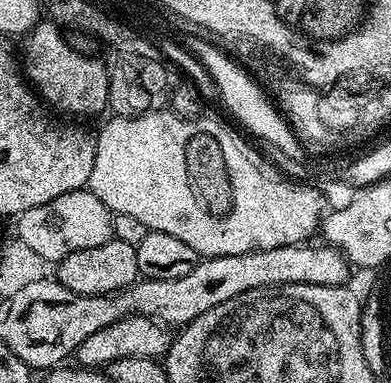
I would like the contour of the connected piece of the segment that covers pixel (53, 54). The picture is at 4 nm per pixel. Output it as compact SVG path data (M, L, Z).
M41 19L24 35L21 53L19 49L24 76L42 102L54 110L57 108L65 113L78 113L81 117L106 112L110 70L107 65L105 69L103 62L93 57L84 57L79 50L72 49L60 32L62 30L52 20Z

